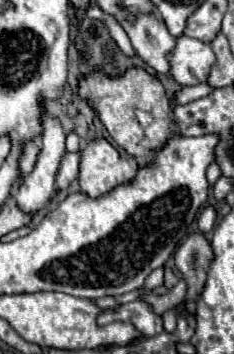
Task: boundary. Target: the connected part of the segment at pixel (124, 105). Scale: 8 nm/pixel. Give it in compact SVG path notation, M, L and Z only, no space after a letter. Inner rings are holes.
M127 68L121 76L111 78L103 74L101 70L91 70L87 76L79 78L79 94L87 94L85 98L93 102L93 110L111 134L111 138L125 148L127 154L135 156L139 164L147 164L153 158L153 150L159 150L167 140L169 140L169 114L171 114L171 104L165 94L165 88L161 86L159 78L155 74L147 74L143 68ZM133 106L139 106L155 116L155 122L147 128L141 128L135 114Z

